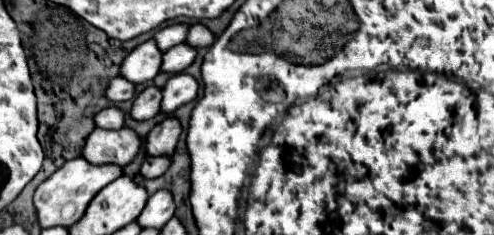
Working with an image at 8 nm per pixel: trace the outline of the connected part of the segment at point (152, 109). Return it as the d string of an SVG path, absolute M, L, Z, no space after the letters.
M147 87L143 89L131 107L131 119L135 121L147 121L153 119L159 113L159 101L161 101L161 89L159 87Z

